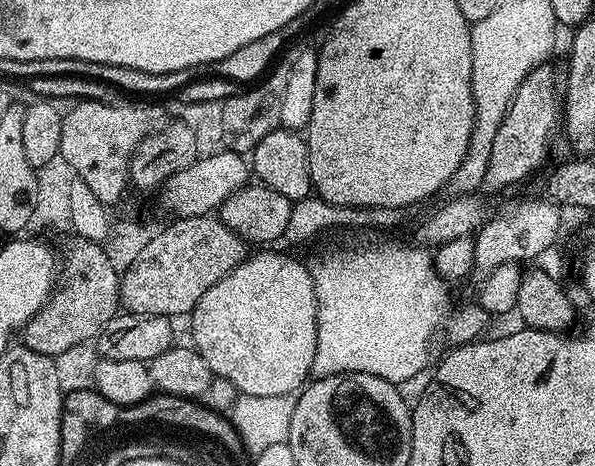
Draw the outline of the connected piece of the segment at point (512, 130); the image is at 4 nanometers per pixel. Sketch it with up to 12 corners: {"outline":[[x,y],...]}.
{"outline":[[554,74],[524,80],[492,140],[481,189],[522,182],[560,122]]}

